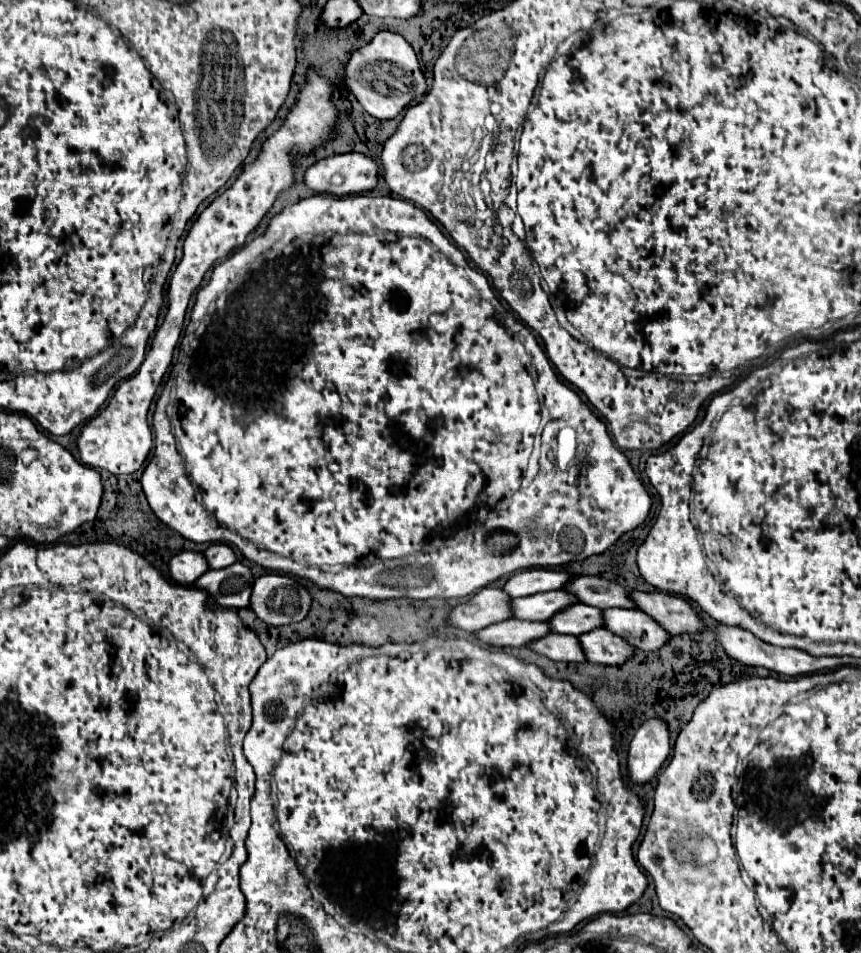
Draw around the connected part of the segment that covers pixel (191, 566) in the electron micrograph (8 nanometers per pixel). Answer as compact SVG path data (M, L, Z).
M181 552L169 560L169 576L177 584L193 584L207 570L209 566L201 552Z

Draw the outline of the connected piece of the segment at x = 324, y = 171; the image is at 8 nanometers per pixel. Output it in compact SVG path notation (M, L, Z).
M359 152L335 154L311 164L303 182L313 192L333 196L361 194L377 186L377 164Z

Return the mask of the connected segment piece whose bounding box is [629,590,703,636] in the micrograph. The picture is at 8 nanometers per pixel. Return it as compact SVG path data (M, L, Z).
M629 592L631 600L635 600L635 608L651 616L659 626L663 626L671 636L683 634L683 632L701 632L703 624L699 622L699 616L691 608L691 604L685 598L671 596L665 592Z

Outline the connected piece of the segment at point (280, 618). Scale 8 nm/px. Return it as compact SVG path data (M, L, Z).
M263 574L253 584L249 608L269 626L301 622L309 606L309 592L291 576Z

